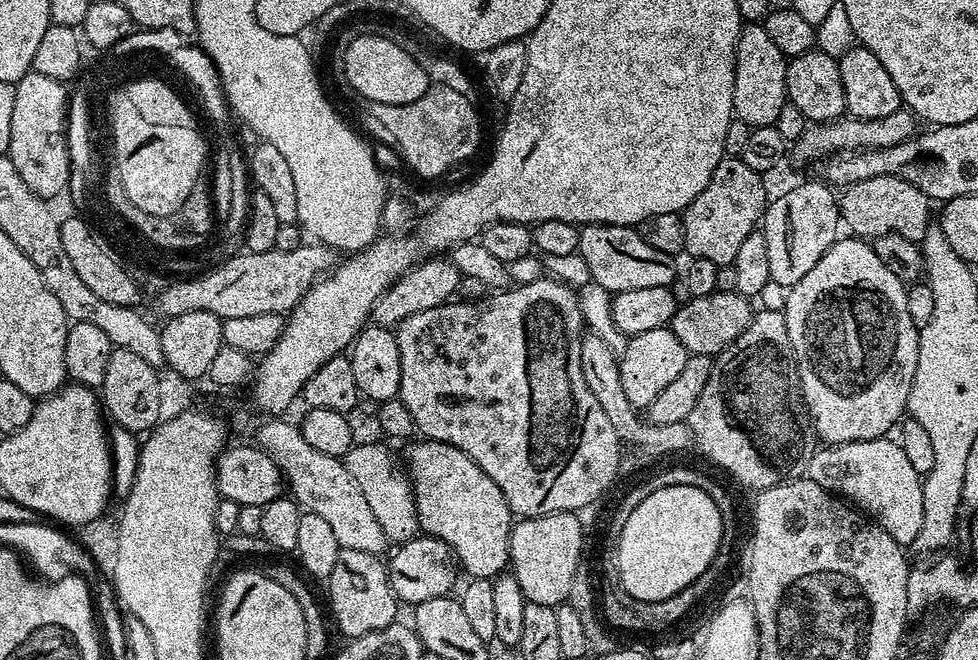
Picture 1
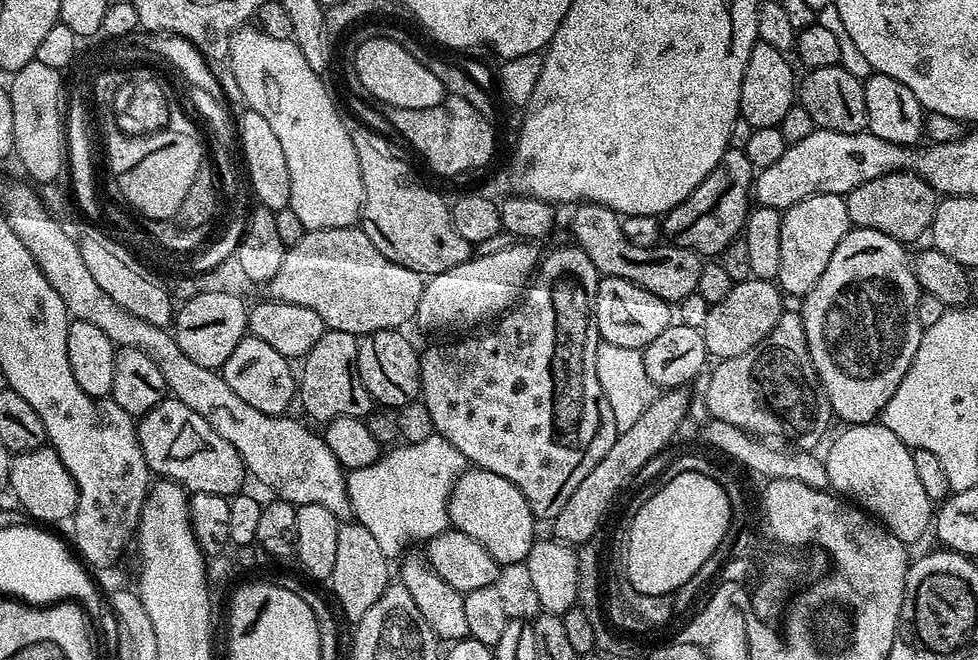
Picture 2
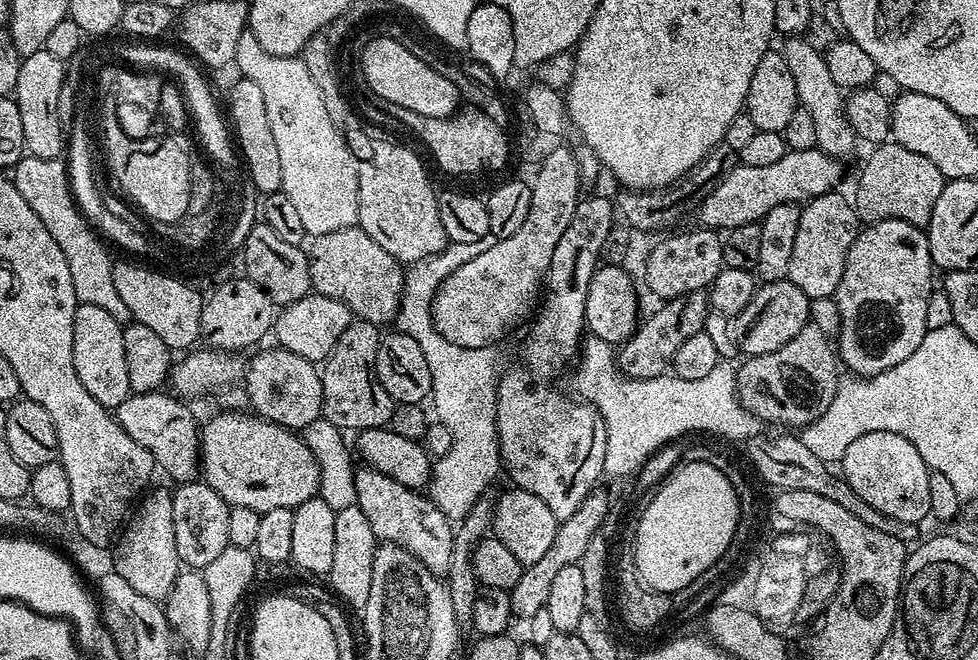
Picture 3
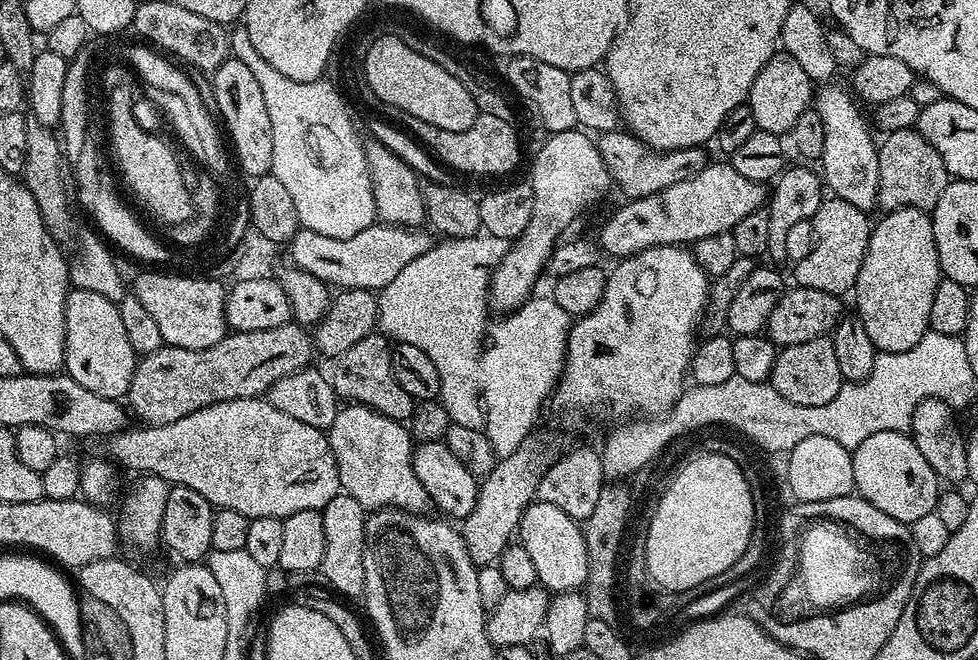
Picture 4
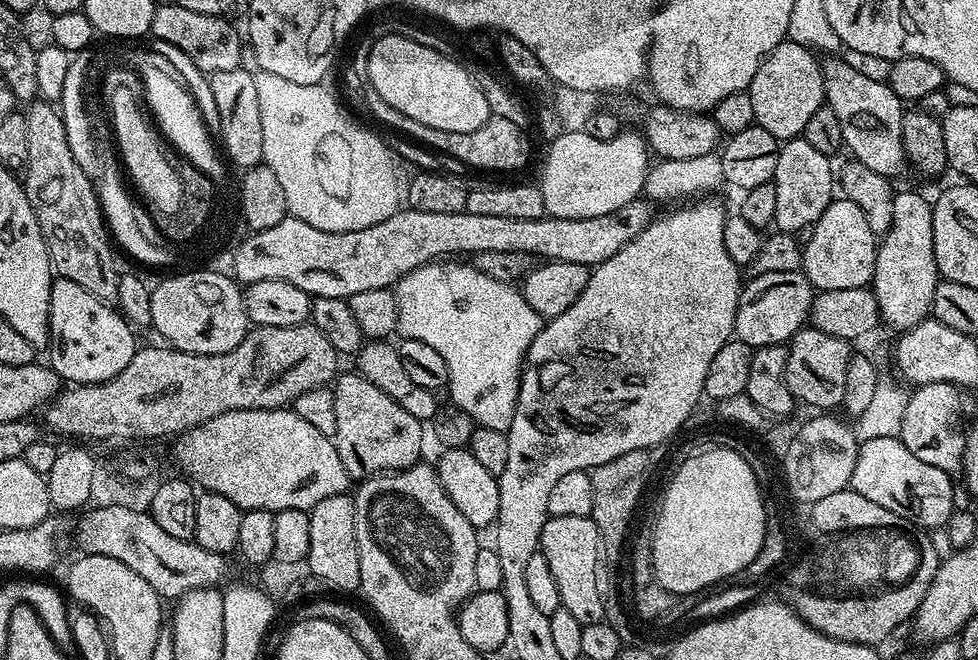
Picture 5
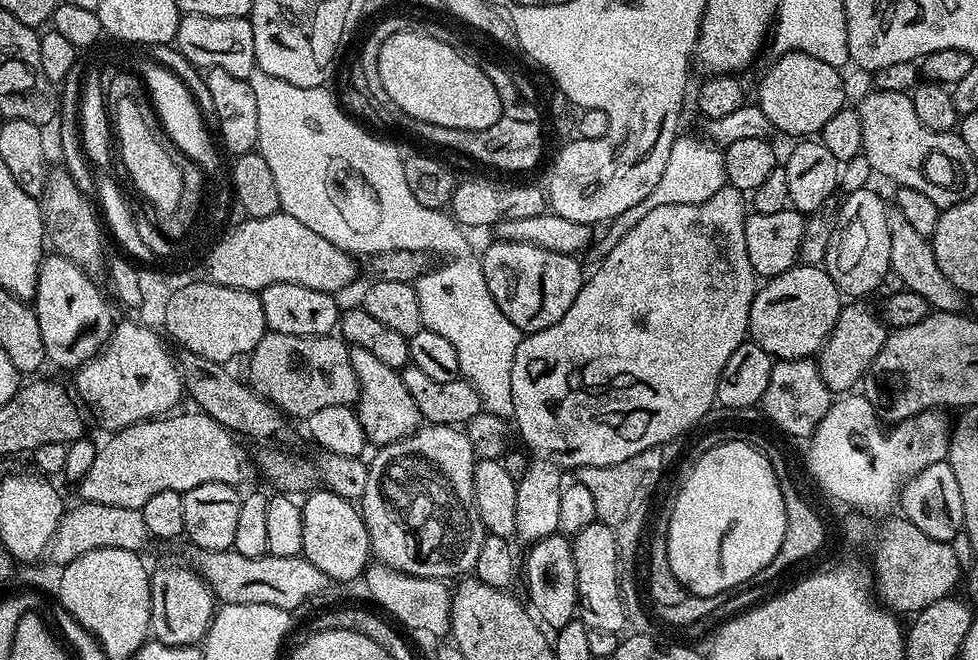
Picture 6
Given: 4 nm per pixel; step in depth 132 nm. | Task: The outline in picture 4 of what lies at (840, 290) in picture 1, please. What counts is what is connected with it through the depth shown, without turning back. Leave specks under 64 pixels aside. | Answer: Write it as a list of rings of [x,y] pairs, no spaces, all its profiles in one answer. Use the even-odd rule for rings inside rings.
[[[899,208],[893,212],[884,212],[880,221],[875,221],[872,233],[868,239],[868,249],[864,255],[862,262],[862,270],[858,270],[858,278],[856,279],[856,287],[854,289],[854,297],[856,296],[855,315],[860,317],[862,326],[866,330],[866,334],[870,338],[870,342],[877,350],[881,352],[901,352],[902,350],[910,350],[910,346],[918,346],[918,342],[930,331],[928,319],[930,318],[930,305],[934,303],[934,290],[938,286],[938,282],[942,279],[940,263],[938,262],[938,250],[934,242],[934,230],[932,229],[932,217],[928,212],[923,212],[917,208]]]

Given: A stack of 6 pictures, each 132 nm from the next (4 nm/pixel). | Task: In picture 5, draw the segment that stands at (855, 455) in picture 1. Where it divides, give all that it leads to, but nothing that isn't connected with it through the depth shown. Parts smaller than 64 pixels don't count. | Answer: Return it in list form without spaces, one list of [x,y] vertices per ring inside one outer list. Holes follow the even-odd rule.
[[[895,436],[870,438],[859,445],[850,487],[853,492],[862,494],[862,498],[870,498],[870,502],[875,502],[877,506],[882,506],[902,518],[914,521],[918,528],[925,530],[943,529],[954,511],[952,480],[944,472],[947,471],[939,464],[922,462],[918,458],[914,458],[914,454],[910,454],[910,450],[906,450],[906,446]]]

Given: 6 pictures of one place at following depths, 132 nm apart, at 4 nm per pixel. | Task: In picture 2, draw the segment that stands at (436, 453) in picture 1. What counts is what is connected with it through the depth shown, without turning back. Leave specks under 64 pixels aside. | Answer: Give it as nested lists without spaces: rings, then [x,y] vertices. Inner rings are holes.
[[[475,466],[469,467],[457,480],[456,487],[452,489],[450,524],[455,531],[470,534],[470,538],[474,538],[474,542],[478,542],[478,546],[486,546],[486,550],[490,550],[490,558],[494,558],[501,566],[523,565],[527,561],[533,544],[538,539],[538,533],[536,533],[538,521],[532,515],[530,502],[526,502],[522,490],[518,490],[518,486],[514,486],[514,482],[502,478],[502,474],[490,474],[490,470]]]

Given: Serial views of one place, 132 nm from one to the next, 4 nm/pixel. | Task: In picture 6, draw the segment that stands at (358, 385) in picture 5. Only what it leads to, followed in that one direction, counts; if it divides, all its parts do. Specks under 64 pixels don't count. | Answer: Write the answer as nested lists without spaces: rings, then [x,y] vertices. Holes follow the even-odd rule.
[[[361,348],[351,349],[350,366],[354,368],[354,374],[360,383],[360,397],[355,402],[354,411],[369,445],[393,444],[421,427],[422,417],[418,406],[414,398],[410,398],[410,390],[406,390],[406,384],[402,382],[397,369],[386,366],[386,362],[381,362],[374,354],[370,354],[370,350]]]

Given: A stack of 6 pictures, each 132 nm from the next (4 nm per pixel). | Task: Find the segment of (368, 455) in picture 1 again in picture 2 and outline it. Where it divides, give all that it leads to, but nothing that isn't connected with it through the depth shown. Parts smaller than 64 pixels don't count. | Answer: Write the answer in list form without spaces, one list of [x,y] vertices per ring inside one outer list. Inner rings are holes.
[[[433,434],[417,444],[408,444],[404,449],[404,468],[383,468],[383,463],[377,462],[351,469],[347,473],[348,500],[352,503],[355,523],[366,526],[366,530],[370,530],[370,534],[378,542],[382,554],[390,558],[396,558],[396,555],[399,557],[411,540],[427,542],[433,536],[449,531],[452,489],[466,471],[466,461],[461,452],[438,435]]]

